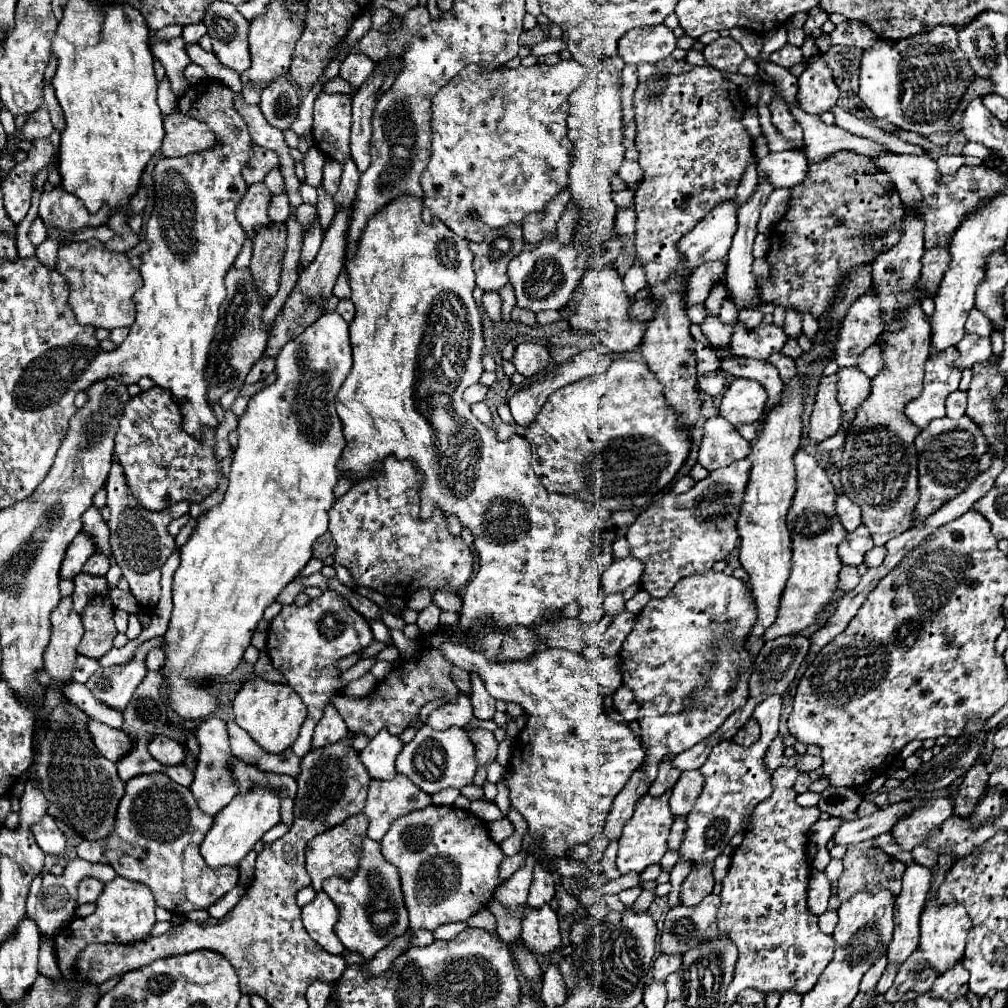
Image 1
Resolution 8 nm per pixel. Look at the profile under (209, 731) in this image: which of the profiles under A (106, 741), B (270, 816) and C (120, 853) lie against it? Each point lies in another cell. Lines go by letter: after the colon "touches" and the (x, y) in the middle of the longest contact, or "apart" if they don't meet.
A: apart
B: touches (225, 806)
C: touches (198, 805)

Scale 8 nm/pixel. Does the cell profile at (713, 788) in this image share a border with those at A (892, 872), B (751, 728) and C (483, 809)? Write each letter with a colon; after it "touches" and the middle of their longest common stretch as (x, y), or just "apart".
A: apart
B: touches (754, 741)
C: apart

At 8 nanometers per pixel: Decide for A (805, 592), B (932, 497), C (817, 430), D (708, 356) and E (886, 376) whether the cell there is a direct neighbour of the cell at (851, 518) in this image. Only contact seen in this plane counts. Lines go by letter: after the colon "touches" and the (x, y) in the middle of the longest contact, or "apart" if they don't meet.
A: touches (838, 517)
B: apart
C: apart
D: apart
E: touches (856, 504)

